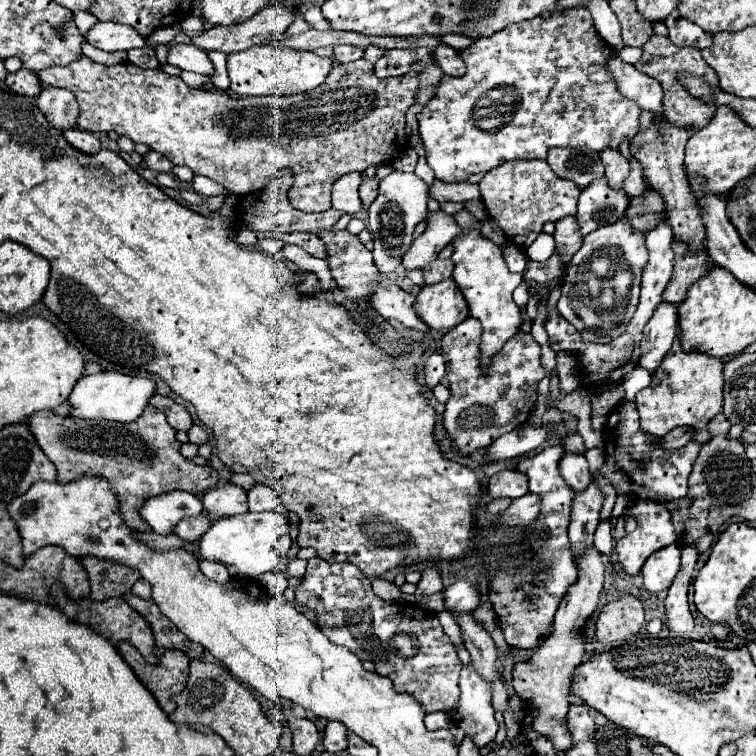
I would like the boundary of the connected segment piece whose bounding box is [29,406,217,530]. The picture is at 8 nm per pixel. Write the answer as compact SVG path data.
M147 406L143 410L143 414L135 422L129 422L129 424L119 424L119 422L109 422L109 420L71 420L71 418L55 416L51 410L43 410L43 412L35 412L29 418L29 428L31 428L39 448L57 466L59 484L67 484L81 476L99 476L101 474L105 480L109 480L111 490L115 492L115 496L119 500L121 518L133 530L143 530L143 520L139 518L139 508L147 498L167 494L171 490L185 490L195 496L201 496L207 490L215 488L215 484L217 484L217 470L213 470L211 466L195 466L191 460L187 460L179 454L181 444L175 440L175 430L169 426L165 414L155 410L153 406Z

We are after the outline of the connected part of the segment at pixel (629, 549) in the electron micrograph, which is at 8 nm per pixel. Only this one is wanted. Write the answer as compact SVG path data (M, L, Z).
M639 500L633 508L629 508L629 514L637 518L637 528L627 534L625 538L621 538L617 544L615 544L615 554L617 554L617 562L619 566L629 574L629 576L637 576L645 564L645 560L669 546L669 544L675 544L677 542L677 536L675 536L675 530L673 530L673 524L671 524L671 516L667 512L667 508L663 504L655 504L655 502L645 502L645 500Z

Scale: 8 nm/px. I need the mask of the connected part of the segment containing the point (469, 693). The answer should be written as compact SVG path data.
M465 666L461 670L461 694L450 714L453 722L463 728L479 748L487 746L497 736L491 692L489 680L479 676L473 666Z

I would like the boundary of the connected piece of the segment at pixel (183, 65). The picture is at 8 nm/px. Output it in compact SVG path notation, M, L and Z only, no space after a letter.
M193 44L171 46L167 62L179 70L189 70L189 72L197 72L197 74L209 76L213 72L213 64L211 64L207 52L195 48Z

